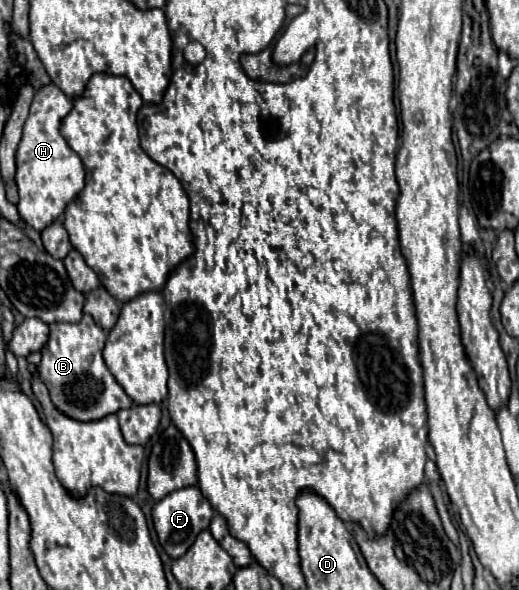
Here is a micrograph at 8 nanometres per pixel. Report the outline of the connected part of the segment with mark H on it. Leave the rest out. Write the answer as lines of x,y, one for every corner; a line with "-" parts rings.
54,82
38,88
22,128
22,140
16,148
16,186
20,194
18,212
22,220
38,232
44,230
48,222
58,220
64,206
84,188
84,164
60,134
60,122
70,108
70,98

